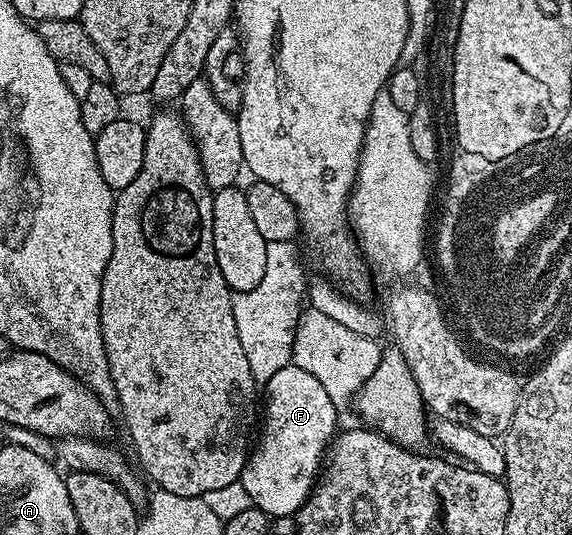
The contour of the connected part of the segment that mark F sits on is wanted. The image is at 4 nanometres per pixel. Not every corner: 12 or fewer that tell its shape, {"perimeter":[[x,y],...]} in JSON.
{"perimeter":[[293,362],[264,384],[241,477],[253,506],[297,516],[340,427]]}

